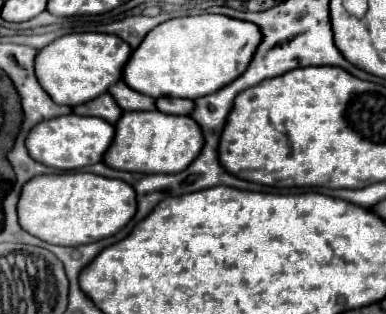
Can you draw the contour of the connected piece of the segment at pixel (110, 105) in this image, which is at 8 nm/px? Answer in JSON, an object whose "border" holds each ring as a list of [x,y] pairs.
{"border":[[[100,95],[100,99],[94,99],[92,103],[84,103],[80,107],[74,107],[76,115],[92,115],[92,117],[100,117],[112,125],[118,123],[118,119],[122,117],[122,109],[116,103],[116,99],[112,95]]]}

